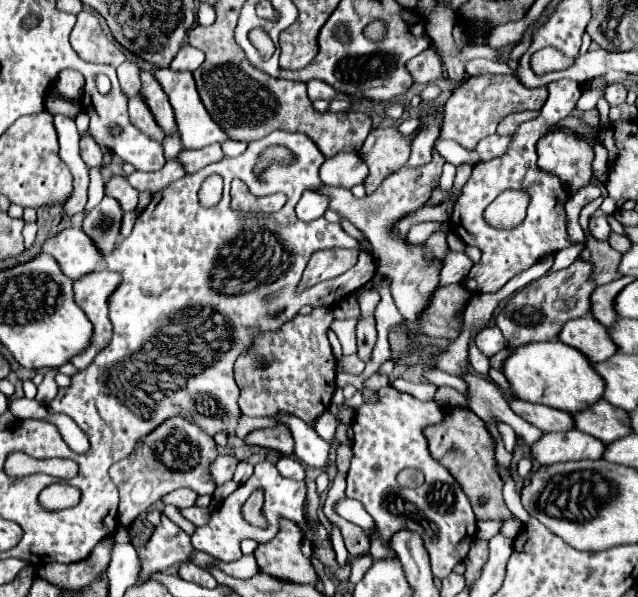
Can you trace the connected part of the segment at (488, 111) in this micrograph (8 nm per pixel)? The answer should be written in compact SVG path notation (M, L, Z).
M474 75L468 77L466 83L462 83L452 97L446 101L446 115L444 115L444 125L440 131L440 139L454 139L456 143L468 149L474 149L480 139L494 135L498 123L518 111L526 109L536 109L540 111L542 105L546 103L548 91L546 87L524 87L516 77L510 75Z

